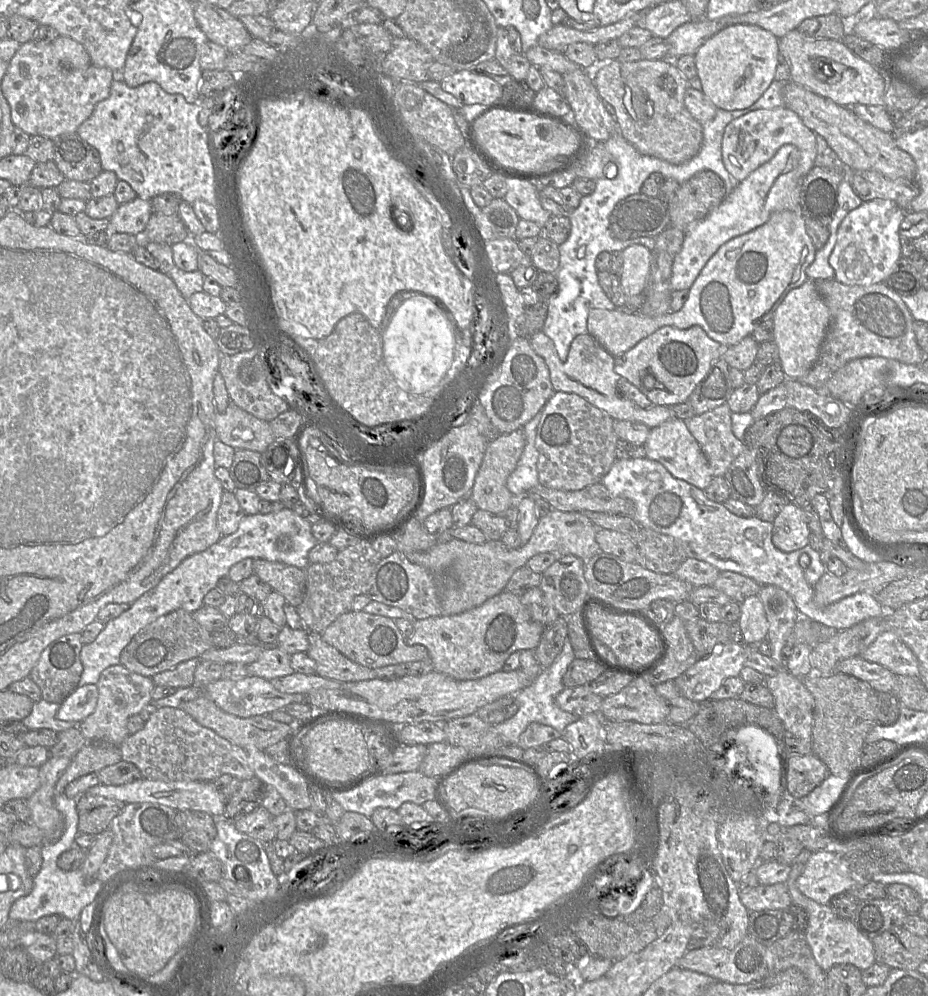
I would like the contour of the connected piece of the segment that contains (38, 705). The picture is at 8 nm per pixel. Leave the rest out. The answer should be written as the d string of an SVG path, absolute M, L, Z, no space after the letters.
M44 699L33 702L32 711L22 722L29 729L50 729L56 733L72 727L79 727L80 723L57 719L60 707L58 703L47 702Z

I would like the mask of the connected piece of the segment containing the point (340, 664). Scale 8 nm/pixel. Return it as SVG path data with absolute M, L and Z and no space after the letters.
M308 632L307 655L316 664L316 674L341 682L361 681L376 678L375 669L360 665L327 644L320 633Z

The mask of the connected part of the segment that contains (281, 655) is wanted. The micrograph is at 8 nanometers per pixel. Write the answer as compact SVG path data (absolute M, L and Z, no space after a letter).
M276 645L263 646L258 659L247 665L248 675L266 680L290 675L294 672L290 665L290 655Z

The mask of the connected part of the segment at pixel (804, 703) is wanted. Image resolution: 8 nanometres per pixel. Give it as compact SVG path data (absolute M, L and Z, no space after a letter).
M783 668L775 676L766 676L765 685L774 697L773 710L787 733L812 743L814 698L803 679Z

